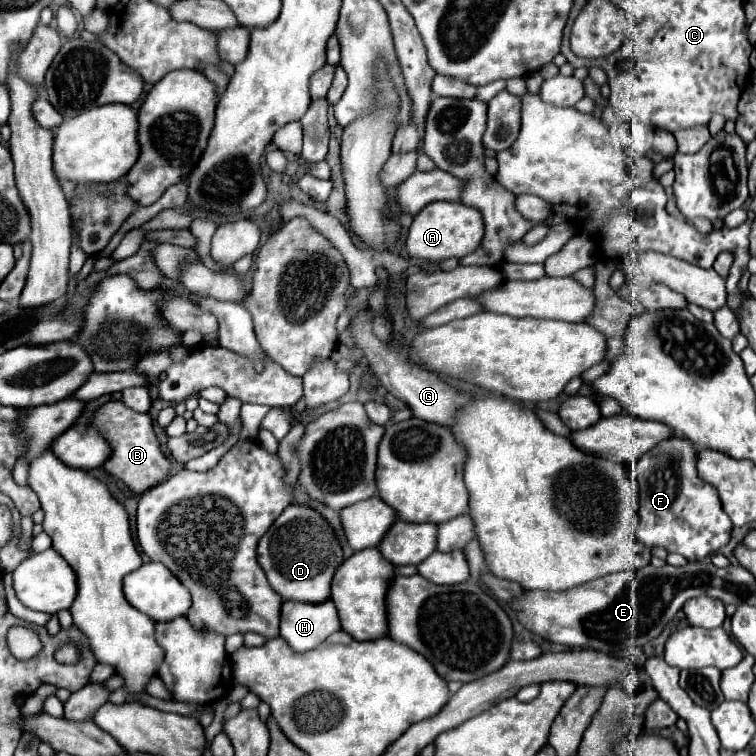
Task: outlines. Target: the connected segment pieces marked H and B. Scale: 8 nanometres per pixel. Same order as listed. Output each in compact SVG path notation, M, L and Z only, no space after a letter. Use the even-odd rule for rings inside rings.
M332 600L320 602L318 606L302 602L284 602L280 636L296 650L314 650L322 640L340 630L340 618Z
M108 402L102 408L98 408L94 416L94 426L106 436L106 440L112 444L112 450L114 450L110 460L104 464L104 468L114 478L124 482L134 494L144 494L146 490L150 490L152 486L156 486L168 476L170 462L164 456L162 446L154 434L150 414L134 412L122 406L122 402Z

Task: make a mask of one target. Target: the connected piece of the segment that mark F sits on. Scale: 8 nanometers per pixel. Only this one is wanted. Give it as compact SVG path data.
M672 438L668 442L658 444L654 450L646 452L640 458L640 542L648 548L662 546L668 552L678 552L688 560L704 560L708 554L718 552L730 540L730 518L724 514L720 506L720 498L714 486L708 486L698 478L696 472L696 450L684 438Z

